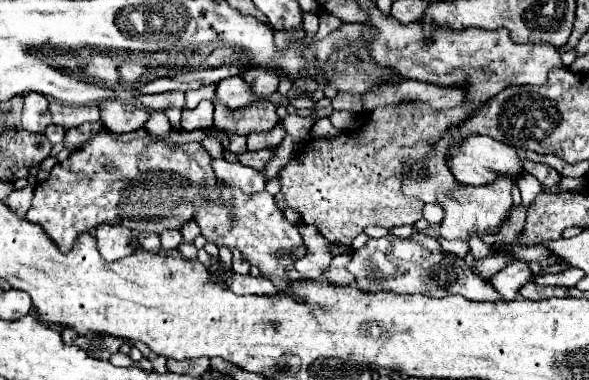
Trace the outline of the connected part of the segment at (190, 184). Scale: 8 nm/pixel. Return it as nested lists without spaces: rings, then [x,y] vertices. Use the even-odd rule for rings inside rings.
[[[108,130],[100,132],[84,148],[74,150],[64,162],[58,162],[46,182],[36,184],[32,206],[26,214],[26,220],[40,224],[46,234],[60,246],[60,250],[70,250],[74,240],[82,232],[90,232],[100,224],[122,224],[130,230],[150,230],[162,232],[176,228],[180,230],[184,222],[194,218],[196,208],[204,202],[204,186],[208,186],[210,198],[218,198],[216,174],[210,166],[210,154],[198,144],[170,144],[164,140],[142,138],[134,142],[118,142]]]

